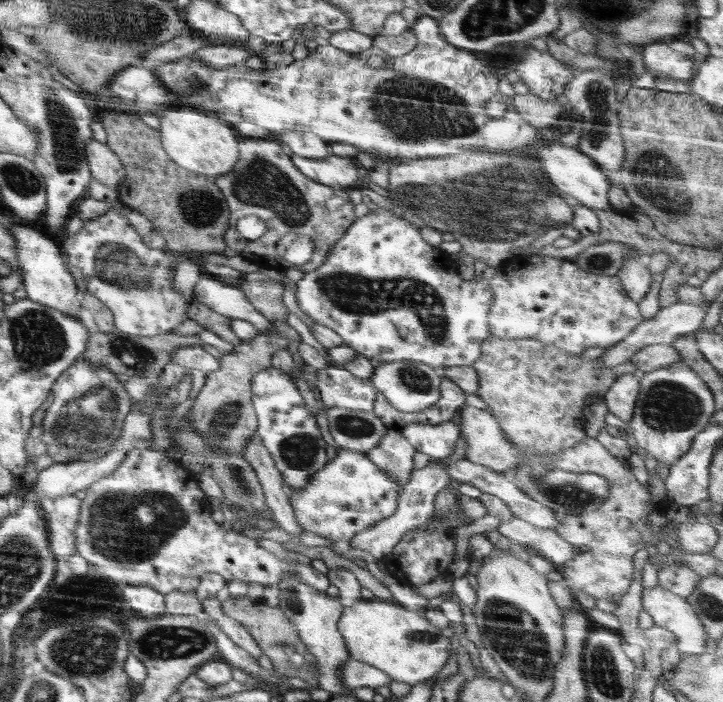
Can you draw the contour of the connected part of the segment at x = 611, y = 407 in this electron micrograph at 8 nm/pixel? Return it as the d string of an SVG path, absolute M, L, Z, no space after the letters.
M626 373L612 384L603 396L607 410L628 424L633 417L635 402L640 393L640 380L632 373Z

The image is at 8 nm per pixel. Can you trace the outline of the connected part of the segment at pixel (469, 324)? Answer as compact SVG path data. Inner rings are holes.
M378 208L356 219L328 251L324 262L296 281L296 304L314 323L334 330L343 343L380 363L416 361L437 371L450 366L472 366L480 358L482 342L490 337L488 312L493 292L489 281L464 280L450 253L422 239L420 228L388 208Z

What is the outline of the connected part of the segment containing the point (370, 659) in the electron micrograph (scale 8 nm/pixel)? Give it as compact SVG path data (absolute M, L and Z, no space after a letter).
M372 598L371 600L360 600L352 606L343 607L343 611L337 629L344 637L349 656L354 660L360 660L383 670L398 682L415 685L434 678L439 670L446 664L450 656L450 637L442 636L439 628L432 625L420 612L407 610L404 605L392 600Z

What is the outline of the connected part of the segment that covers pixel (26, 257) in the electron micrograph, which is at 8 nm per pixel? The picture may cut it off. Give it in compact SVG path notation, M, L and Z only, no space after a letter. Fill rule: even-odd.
M12 225L9 230L15 238L15 248L17 249L15 253L23 276L22 286L26 290L27 297L44 307L58 310L62 314L81 318L80 291L74 282L74 277L67 269L59 240L48 233L36 231L31 226Z

